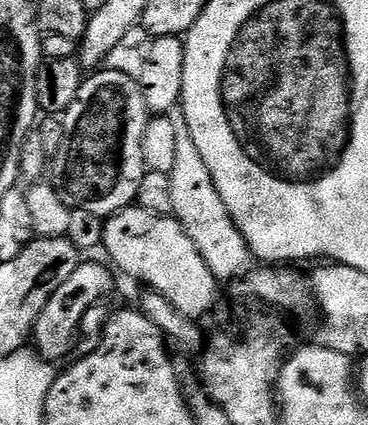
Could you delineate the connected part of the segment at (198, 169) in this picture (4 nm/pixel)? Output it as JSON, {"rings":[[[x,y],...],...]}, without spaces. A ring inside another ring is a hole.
{"rings":[[[175,105],[166,115],[177,133],[177,159],[170,174],[173,182],[173,215],[187,231],[189,238],[193,238],[201,258],[205,258],[209,270],[215,277],[220,281],[227,280],[226,282],[242,278],[253,268],[253,257],[249,246],[245,242],[241,230],[237,230],[233,218],[225,210],[225,204],[221,202],[221,194],[217,194],[217,186],[213,186],[213,178],[209,178],[209,166],[205,166],[205,158],[201,158],[201,153],[198,152],[197,146],[193,142],[193,134],[189,134],[189,122],[185,120],[183,108],[180,105]]]}

